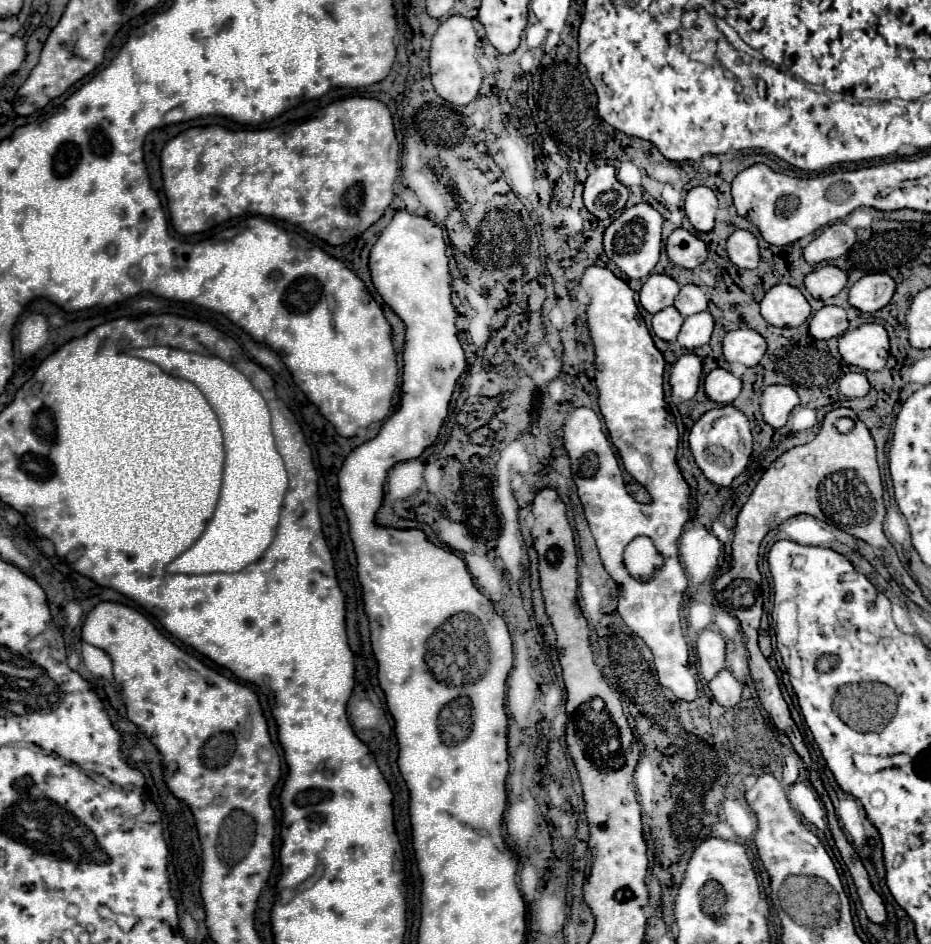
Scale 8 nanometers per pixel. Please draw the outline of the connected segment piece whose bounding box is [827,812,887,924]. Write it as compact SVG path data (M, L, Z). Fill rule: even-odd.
M827 812L827 818L829 818L829 828L831 828L831 834L833 834L833 840L853 876L853 882L857 886L857 894L859 894L859 900L863 904L863 910L867 914L867 918L875 924L883 924L887 920L887 912L885 912L885 904L881 900L881 896L873 890L871 886L871 880L869 880L869 874L867 870L863 868L861 860L859 860L859 854L855 852L855 848L849 844L847 836L843 834L843 830L839 828L839 822L837 822L837 816L835 812Z

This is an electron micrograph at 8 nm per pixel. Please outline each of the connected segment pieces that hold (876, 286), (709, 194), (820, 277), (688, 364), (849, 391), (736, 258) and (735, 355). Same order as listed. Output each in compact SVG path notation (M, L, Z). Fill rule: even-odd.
M867 274L849 290L849 302L861 312L877 312L891 302L895 280L889 274Z
M695 186L687 192L685 212L687 212L687 218L695 230L709 232L713 228L717 206L719 206L717 196L707 186Z
M827 264L821 268L815 268L811 274L805 276L805 286L811 292L813 298L831 298L835 294L839 294L847 284L847 272Z
M693 352L683 354L675 362L671 376L669 376L671 392L675 396L679 396L681 400L691 400L699 388L701 372L703 372L703 360Z
M849 372L839 382L839 392L847 398L863 398L871 390L869 380L861 372Z
M735 230L727 240L727 252L731 262L739 268L759 266L759 242L757 236L749 230Z
M739 328L723 338L723 356L727 362L759 364L767 350L767 340L751 328Z

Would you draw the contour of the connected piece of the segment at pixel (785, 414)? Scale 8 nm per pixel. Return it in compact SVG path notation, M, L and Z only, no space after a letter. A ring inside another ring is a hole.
M773 384L773 386L767 386L763 390L761 412L763 412L763 420L769 426L773 426L773 428L785 426L791 410L795 406L799 406L799 394L795 392L793 386Z

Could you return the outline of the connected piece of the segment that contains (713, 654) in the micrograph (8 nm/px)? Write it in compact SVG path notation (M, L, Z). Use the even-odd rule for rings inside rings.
M703 630L699 640L697 640L697 656L701 662L701 678L705 682L713 680L713 676L717 676L717 672L725 670L725 640L721 634L713 632L713 630Z

